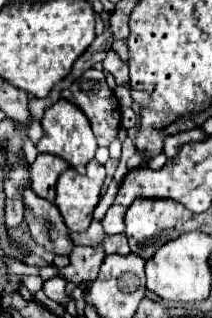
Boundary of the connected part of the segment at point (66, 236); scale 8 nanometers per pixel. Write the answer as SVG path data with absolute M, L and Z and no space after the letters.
M30 188L24 190L24 216L30 226L32 238L40 246L54 254L70 254L74 244L70 240L70 230L66 230L66 226L62 224L58 208L48 200L38 198Z

